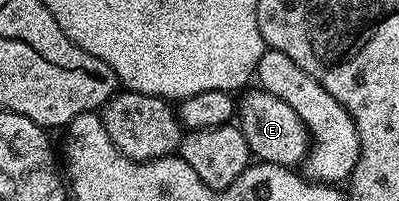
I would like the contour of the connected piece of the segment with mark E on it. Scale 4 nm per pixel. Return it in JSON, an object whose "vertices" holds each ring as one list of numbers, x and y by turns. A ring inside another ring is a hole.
{"vertices":[[260,86,243,91,241,96,236,104,236,124,248,142,251,157,263,164,279,164,288,169,301,165,312,147,312,137,300,114,296,114,296,110,292,110,281,96,268,94]]}

